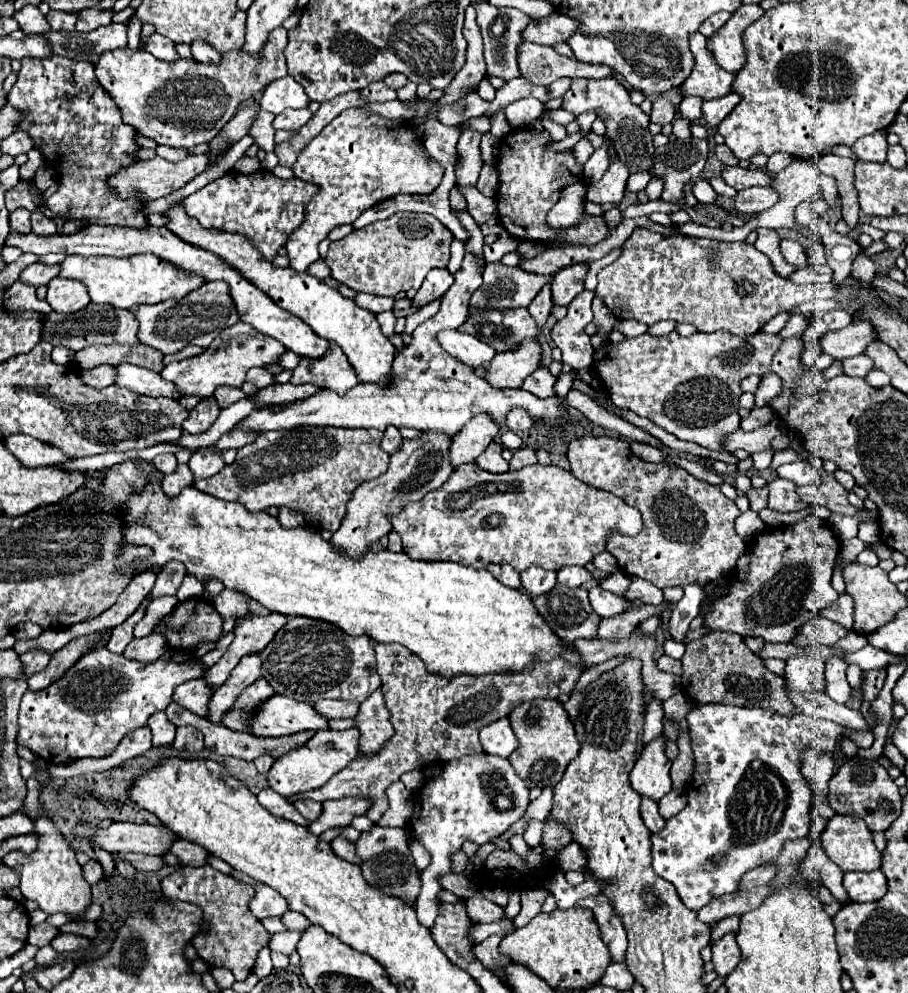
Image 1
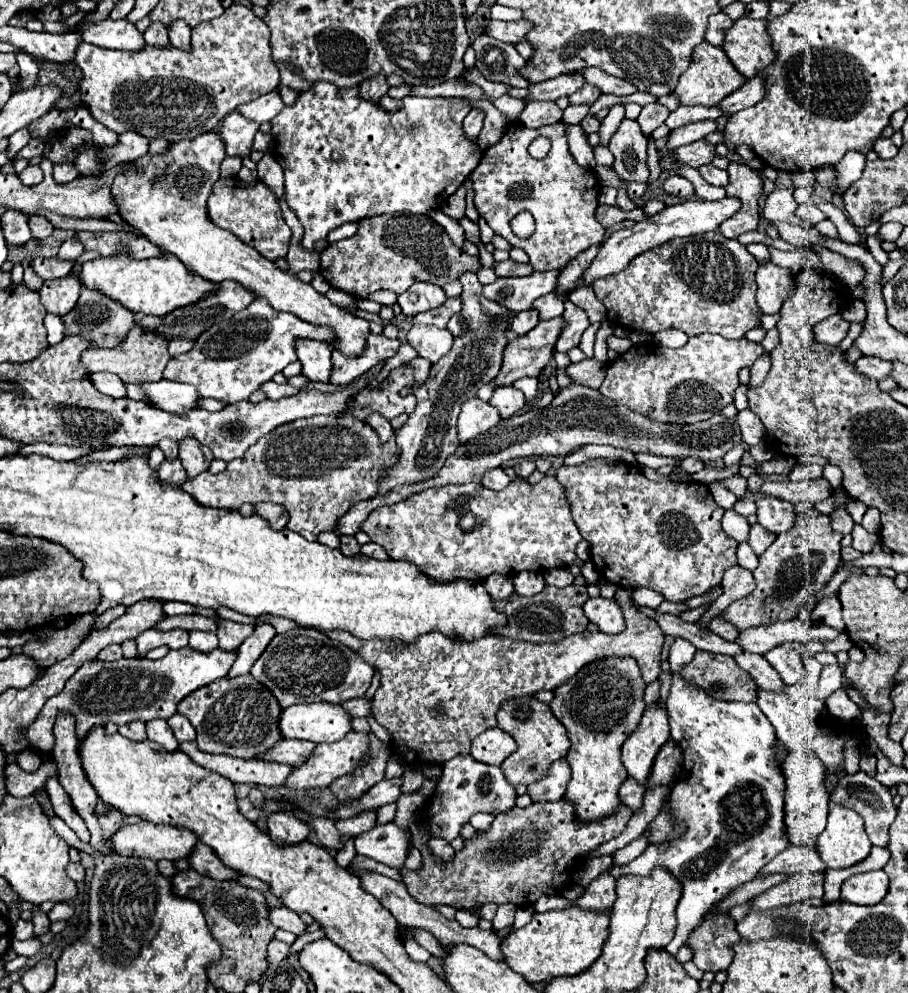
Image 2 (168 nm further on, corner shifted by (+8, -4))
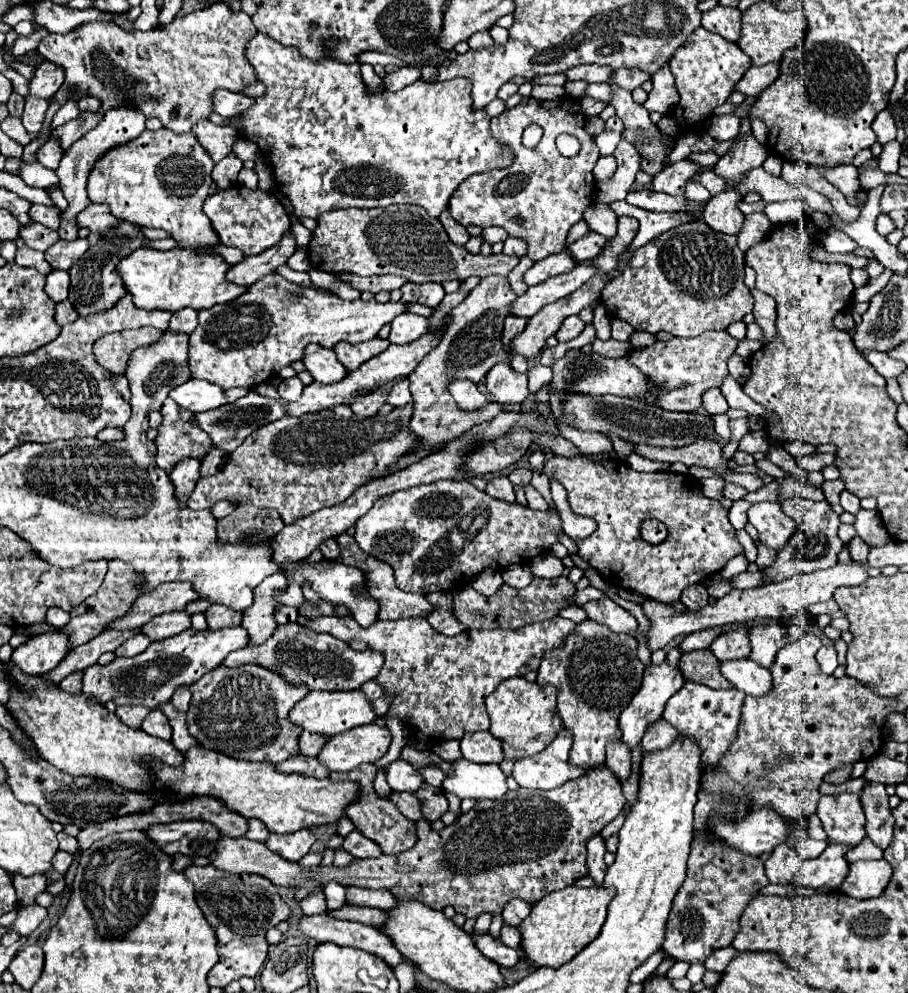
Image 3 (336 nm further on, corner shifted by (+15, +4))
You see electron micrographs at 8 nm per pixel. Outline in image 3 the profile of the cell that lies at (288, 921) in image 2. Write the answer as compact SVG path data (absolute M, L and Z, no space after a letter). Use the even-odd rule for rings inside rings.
M319 914L319 916L301 916L297 928L303 936L315 938L317 942L353 946L369 954L375 954L381 960L385 960L391 968L395 968L401 962L401 952L393 946L393 942L385 934L379 934L373 926L361 922L335 920L329 918L327 914Z

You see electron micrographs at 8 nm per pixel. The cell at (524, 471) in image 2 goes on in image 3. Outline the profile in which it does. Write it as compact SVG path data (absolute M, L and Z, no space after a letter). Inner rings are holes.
M517 466L517 468L513 468L507 476L509 476L509 480L511 480L513 484L525 486L525 484L531 480L531 470L529 470L529 468L523 468L523 466Z

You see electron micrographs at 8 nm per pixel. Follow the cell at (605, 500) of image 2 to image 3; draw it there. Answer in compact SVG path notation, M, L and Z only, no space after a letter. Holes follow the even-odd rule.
M585 454L571 456L569 460L565 460L565 456L551 456L545 462L543 472L565 486L569 506L575 514L589 516L597 522L597 530L589 538L579 540L577 548L579 556L587 560L609 586L635 590L659 602L677 602L681 592L689 584L703 582L709 576L721 572L723 566L733 556L743 552L741 544L735 538L735 528L727 518L727 510L717 500L703 496L701 482L691 474L675 474L675 472L643 474L629 468L625 460L609 458L607 462L595 462ZM647 518L655 518L667 526L669 534L663 542L649 544L647 540L641 538L641 524Z

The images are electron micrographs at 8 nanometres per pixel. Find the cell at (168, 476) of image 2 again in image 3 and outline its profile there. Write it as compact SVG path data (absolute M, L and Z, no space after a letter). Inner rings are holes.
M167 398L161 406L161 416L163 422L159 426L159 436L155 438L159 468L171 472L175 464L187 456L199 460L205 458L213 442L207 432L189 422L193 412L173 404L173 400Z

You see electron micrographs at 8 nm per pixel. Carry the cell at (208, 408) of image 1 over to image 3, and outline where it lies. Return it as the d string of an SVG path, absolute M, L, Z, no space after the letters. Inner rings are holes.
M183 460L181 464L177 464L177 468L169 474L173 486L175 486L175 496L181 496L181 502L185 504L189 494L193 492L197 480L199 480L199 468L201 462L199 460Z

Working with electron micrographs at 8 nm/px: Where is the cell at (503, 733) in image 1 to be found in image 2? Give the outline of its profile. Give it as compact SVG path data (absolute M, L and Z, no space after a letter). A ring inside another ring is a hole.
M490 728L488 732L472 740L470 756L482 764L500 766L514 750L516 742L506 732L502 732L500 728Z

